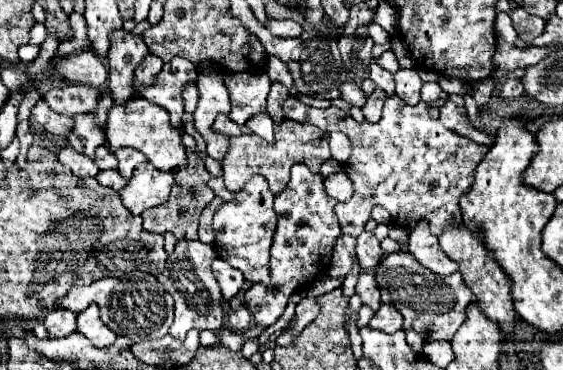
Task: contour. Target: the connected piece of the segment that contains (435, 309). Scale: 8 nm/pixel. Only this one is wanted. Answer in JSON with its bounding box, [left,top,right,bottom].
[375,252,473,340]

